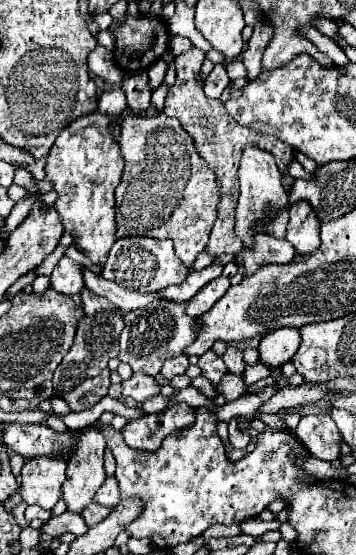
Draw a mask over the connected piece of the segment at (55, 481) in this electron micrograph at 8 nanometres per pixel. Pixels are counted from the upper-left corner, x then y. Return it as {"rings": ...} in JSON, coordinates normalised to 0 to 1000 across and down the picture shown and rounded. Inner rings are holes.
{"rings":[[[90,825],[56,850],[56,897],[73,908],[107,908],[146,919],[169,901],[169,879],[185,865],[185,829]]]}

